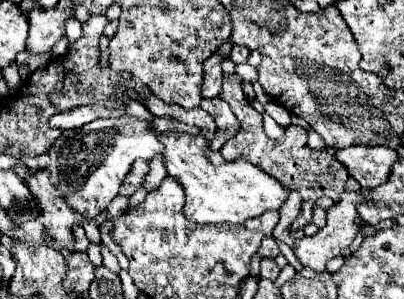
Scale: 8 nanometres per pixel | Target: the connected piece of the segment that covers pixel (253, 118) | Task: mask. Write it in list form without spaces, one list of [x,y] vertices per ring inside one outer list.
[[[237,74],[223,78],[223,90],[221,94],[223,100],[231,106],[231,110],[235,112],[235,116],[241,122],[241,130],[235,138],[231,138],[231,142],[227,142],[221,148],[223,158],[227,160],[237,160],[243,158],[247,162],[251,162],[253,166],[259,166],[263,172],[267,172],[269,176],[277,178],[283,186],[287,186],[289,190],[299,190],[303,203],[301,211],[297,219],[293,222],[290,231],[303,228],[312,222],[313,205],[321,196],[329,196],[333,202],[339,202],[343,192],[359,192],[361,186],[359,182],[355,182],[355,178],[351,178],[347,174],[347,168],[341,162],[335,162],[335,154],[337,150],[331,146],[325,146],[323,150],[311,150],[307,146],[307,132],[301,126],[289,126],[287,134],[281,140],[271,140],[261,124],[261,114],[249,104],[245,102],[245,94],[241,90],[241,78]]]

